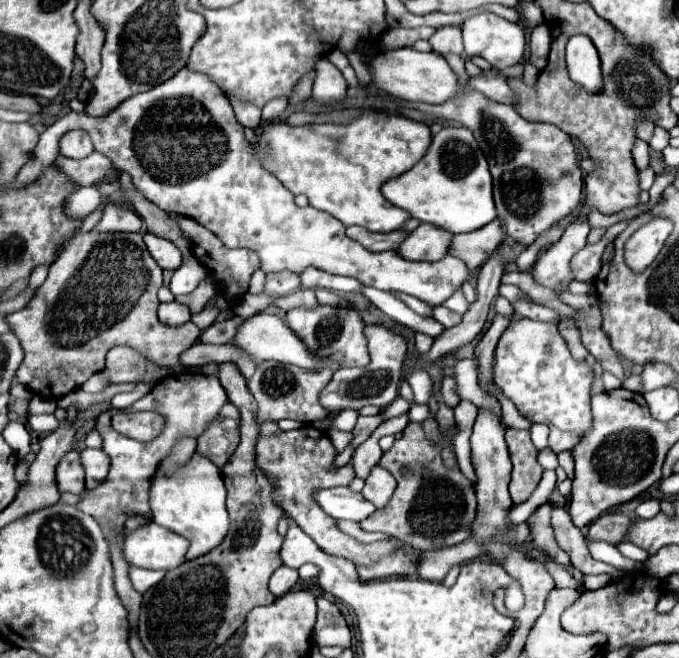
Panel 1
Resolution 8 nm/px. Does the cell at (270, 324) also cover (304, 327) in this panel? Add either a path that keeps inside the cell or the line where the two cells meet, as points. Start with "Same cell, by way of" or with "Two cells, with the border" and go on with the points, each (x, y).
Two cells, with the border (282, 317), (289, 326), (289, 329), (297, 334), (297, 337), (303, 341), (303, 345), (307, 346), (307, 351), (320, 357), (322, 360), (330, 358)

